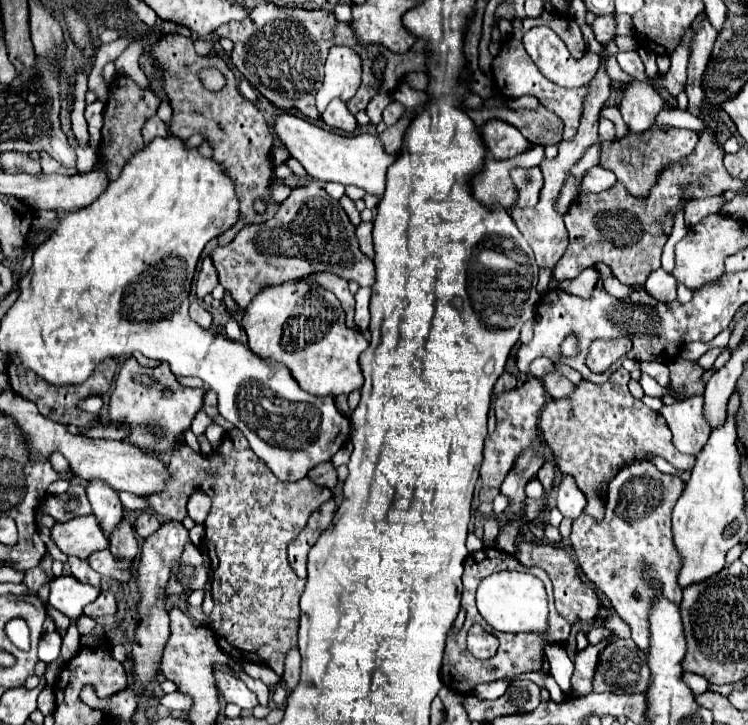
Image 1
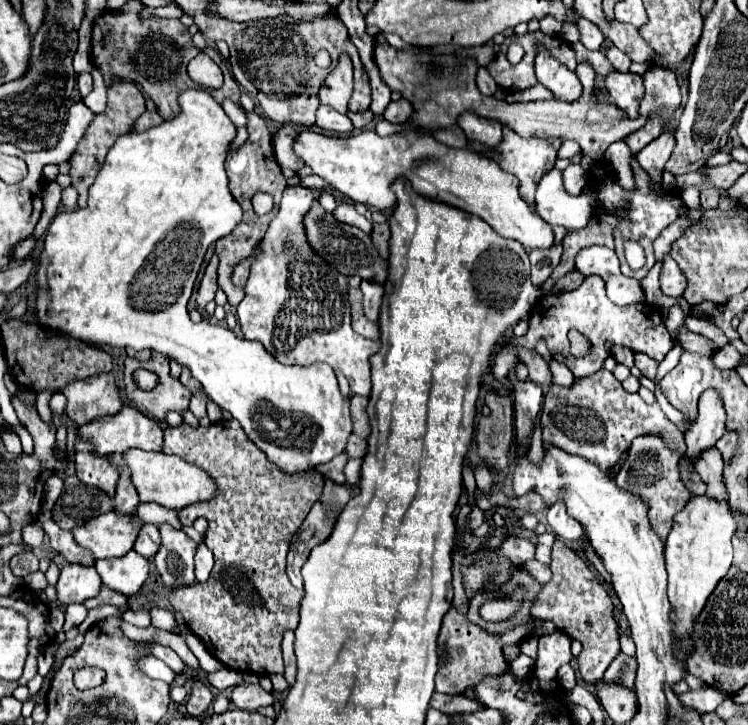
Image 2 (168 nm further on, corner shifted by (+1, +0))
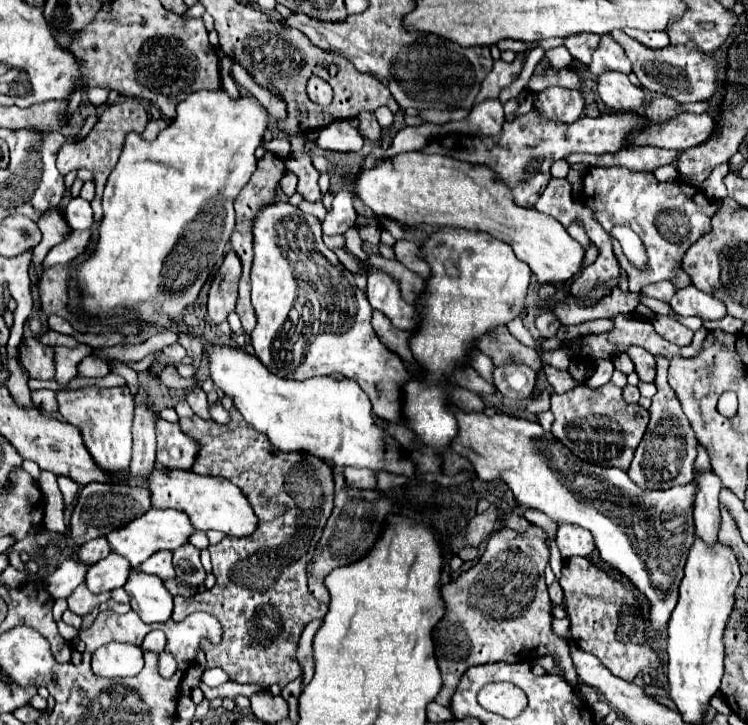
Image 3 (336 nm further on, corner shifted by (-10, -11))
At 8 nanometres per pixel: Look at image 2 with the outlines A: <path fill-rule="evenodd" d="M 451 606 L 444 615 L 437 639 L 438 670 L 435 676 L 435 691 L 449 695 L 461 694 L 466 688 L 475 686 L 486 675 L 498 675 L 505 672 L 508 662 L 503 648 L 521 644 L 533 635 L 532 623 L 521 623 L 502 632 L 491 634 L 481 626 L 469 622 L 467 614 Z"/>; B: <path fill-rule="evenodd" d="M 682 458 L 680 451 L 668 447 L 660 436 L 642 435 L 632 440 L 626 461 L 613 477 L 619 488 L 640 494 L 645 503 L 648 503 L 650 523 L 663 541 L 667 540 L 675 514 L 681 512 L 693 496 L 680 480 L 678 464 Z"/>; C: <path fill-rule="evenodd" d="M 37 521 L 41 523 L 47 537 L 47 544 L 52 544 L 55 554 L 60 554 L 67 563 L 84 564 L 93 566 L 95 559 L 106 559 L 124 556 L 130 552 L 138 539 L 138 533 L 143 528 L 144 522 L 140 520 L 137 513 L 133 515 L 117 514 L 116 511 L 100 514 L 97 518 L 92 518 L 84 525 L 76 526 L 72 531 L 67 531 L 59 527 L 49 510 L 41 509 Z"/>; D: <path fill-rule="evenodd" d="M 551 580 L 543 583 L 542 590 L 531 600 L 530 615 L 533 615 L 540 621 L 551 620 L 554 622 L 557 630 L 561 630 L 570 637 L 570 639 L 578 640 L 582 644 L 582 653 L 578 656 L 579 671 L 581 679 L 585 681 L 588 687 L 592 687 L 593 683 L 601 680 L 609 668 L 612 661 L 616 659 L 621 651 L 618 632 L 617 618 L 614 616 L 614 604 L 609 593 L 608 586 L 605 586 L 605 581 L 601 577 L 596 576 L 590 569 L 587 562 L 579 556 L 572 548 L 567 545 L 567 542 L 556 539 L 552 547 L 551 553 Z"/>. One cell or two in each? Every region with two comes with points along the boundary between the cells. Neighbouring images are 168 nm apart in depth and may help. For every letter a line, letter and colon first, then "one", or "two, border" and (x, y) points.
A: one
B: one
C: two, border (71, 531), (73, 539), (80, 546), (87, 548), (95, 558)
D: one

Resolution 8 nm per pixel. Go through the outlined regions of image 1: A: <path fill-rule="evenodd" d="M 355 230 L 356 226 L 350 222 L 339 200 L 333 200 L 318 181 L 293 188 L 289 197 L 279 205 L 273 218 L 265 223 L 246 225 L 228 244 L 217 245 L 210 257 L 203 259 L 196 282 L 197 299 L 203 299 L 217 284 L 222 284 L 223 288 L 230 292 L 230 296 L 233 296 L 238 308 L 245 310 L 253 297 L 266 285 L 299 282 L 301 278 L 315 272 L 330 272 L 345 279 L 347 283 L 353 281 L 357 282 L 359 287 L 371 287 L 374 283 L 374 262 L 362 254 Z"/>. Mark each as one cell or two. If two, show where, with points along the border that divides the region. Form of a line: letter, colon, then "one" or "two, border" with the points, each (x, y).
A: two, border (210, 257), (212, 265), (216, 269), (217, 280), (220, 283)

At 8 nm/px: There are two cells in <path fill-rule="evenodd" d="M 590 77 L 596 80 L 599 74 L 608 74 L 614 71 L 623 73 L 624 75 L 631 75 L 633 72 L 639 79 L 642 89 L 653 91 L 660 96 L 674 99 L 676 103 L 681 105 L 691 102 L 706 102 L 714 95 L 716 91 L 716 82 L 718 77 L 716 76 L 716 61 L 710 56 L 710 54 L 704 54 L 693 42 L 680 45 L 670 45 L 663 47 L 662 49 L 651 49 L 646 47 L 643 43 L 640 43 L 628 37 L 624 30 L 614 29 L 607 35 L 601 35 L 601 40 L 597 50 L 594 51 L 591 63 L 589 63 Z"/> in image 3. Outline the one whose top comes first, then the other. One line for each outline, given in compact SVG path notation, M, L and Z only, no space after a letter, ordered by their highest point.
M614 29L608 35L623 47L633 73L639 78L642 89L660 96L674 99L681 105L691 102L706 102L716 91L716 61L710 54L704 54L693 42L670 45L662 49L651 49L628 37L624 30Z
M608 34L601 35L599 46L594 51L593 58L588 66L590 70L589 75L594 80L599 74L617 71L629 76L633 72L625 50Z

